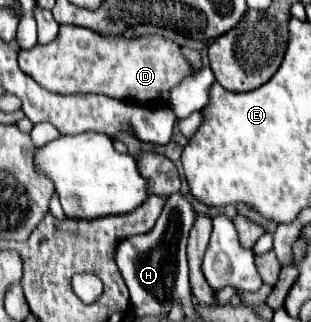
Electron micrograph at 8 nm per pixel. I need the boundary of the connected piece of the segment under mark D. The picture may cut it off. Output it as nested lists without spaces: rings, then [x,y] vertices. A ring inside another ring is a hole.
[[[59,26],[59,34],[49,44],[37,44],[31,50],[21,50],[17,54],[19,68],[31,76],[41,88],[55,94],[105,94],[115,100],[123,100],[129,104],[145,104],[147,108],[167,106],[169,90],[177,86],[183,78],[191,76],[193,70],[189,62],[181,56],[181,50],[175,42],[161,36],[145,36],[127,40],[123,36],[101,36],[89,28],[81,26]]]

